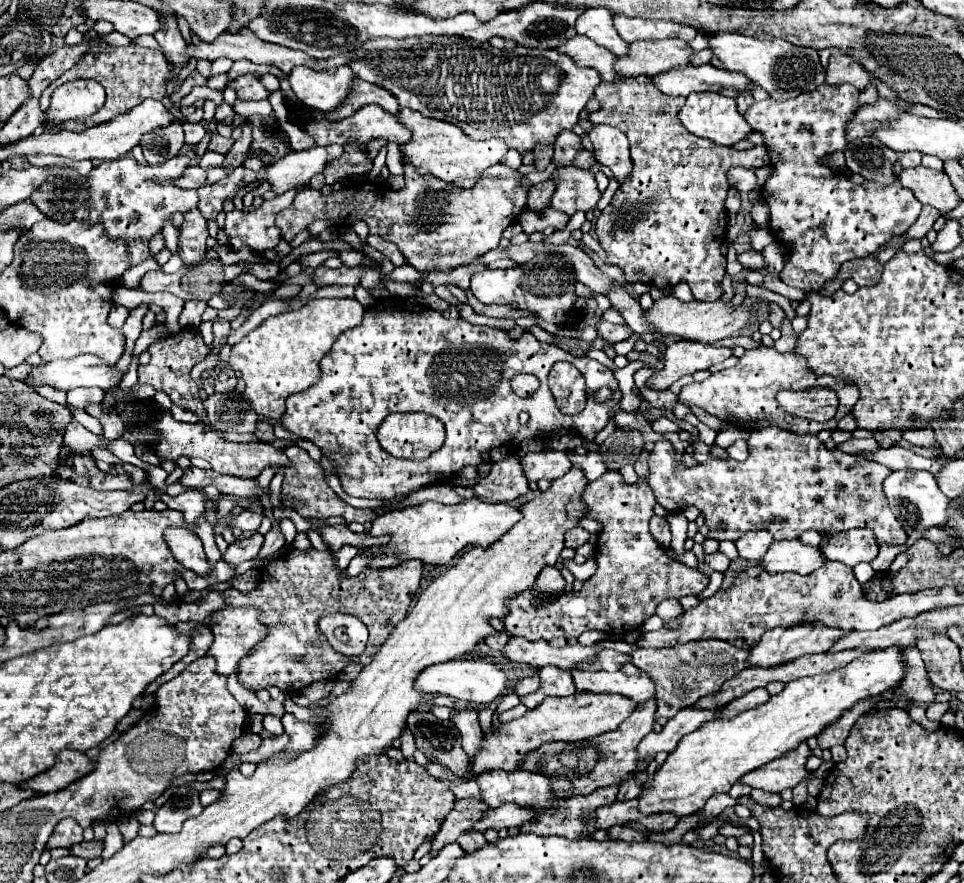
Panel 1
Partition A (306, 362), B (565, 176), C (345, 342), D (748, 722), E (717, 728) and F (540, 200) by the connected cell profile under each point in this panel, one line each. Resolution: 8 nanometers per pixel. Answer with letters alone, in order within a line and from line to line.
A
B
C
D E
F

